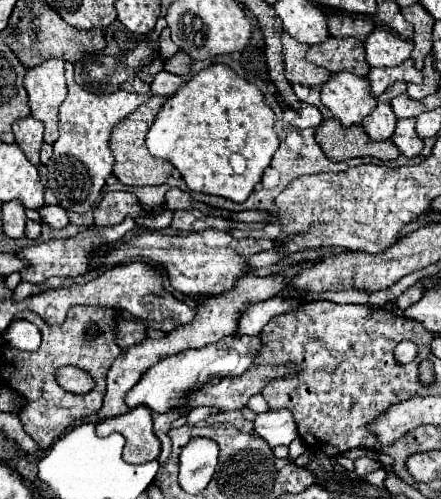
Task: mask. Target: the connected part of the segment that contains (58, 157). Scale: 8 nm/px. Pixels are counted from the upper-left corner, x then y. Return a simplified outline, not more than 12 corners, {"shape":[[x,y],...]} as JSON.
{"shape":[[160,71],[148,95],[94,95],[74,81],[46,165],[58,205],[96,205],[114,155],[112,129],[184,77]]}

